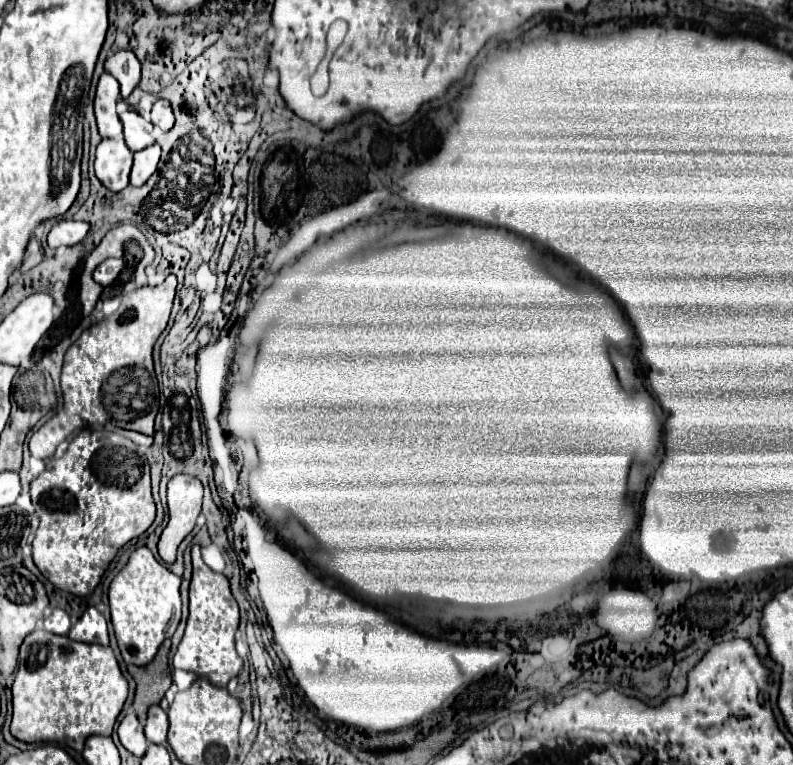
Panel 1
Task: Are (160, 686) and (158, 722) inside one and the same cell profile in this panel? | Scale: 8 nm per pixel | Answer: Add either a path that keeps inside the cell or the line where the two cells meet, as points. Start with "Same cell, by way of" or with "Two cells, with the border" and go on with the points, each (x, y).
Two cells, with the border (144, 724), (147, 720), (148, 710), (153, 705), (159, 704)

